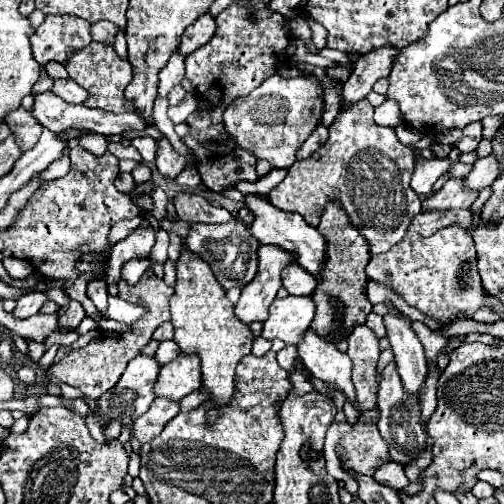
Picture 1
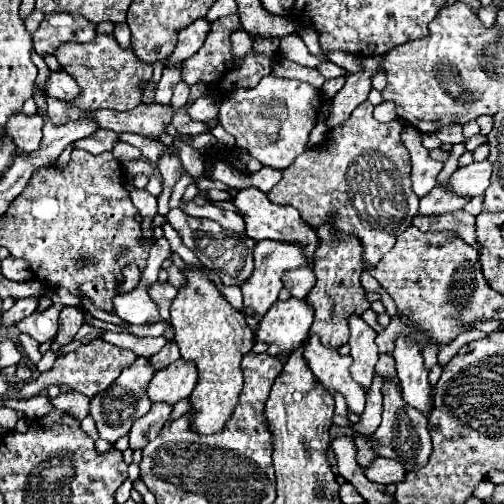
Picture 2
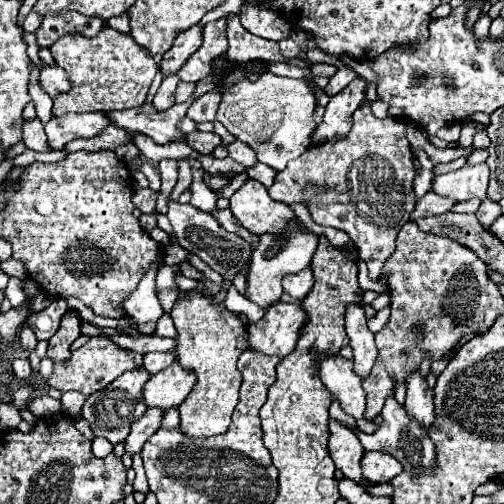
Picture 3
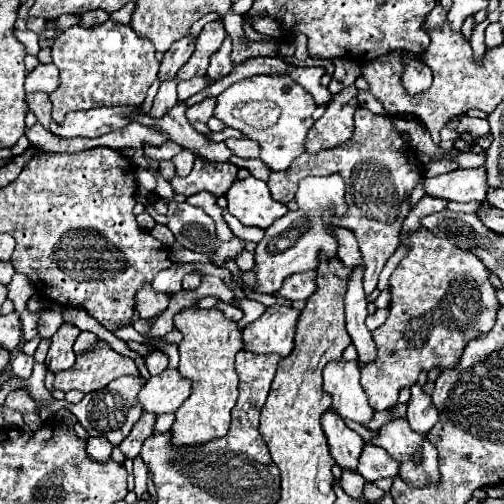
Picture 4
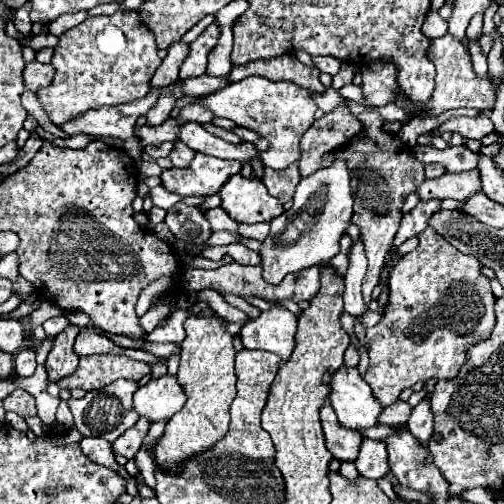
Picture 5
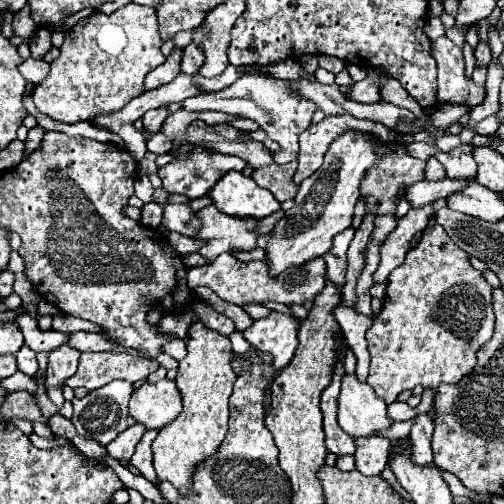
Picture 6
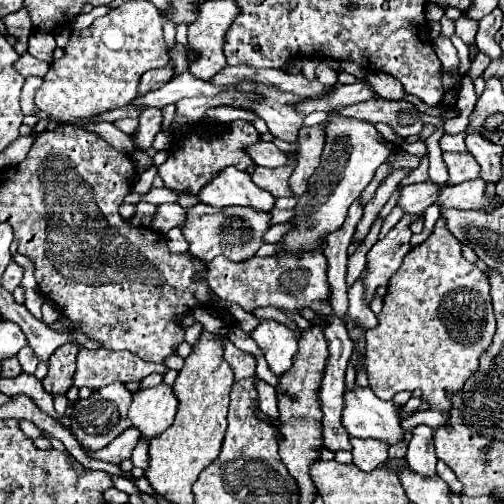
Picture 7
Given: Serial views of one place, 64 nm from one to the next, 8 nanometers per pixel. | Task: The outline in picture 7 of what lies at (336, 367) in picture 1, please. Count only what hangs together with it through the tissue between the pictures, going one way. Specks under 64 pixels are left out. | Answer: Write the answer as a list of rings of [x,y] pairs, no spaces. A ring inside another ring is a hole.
[[[356,386],[344,394],[342,424],[350,436],[376,438],[390,446],[404,442],[404,428],[400,426],[396,404],[380,400],[370,388]]]

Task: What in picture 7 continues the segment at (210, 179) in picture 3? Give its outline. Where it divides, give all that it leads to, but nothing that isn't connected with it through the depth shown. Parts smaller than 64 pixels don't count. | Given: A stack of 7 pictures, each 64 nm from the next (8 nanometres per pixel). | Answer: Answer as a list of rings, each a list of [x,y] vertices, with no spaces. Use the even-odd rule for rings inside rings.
[[[234,120],[226,128],[222,124],[206,122],[204,136],[200,136],[196,128],[188,128],[168,148],[168,160],[162,166],[158,166],[158,176],[164,180],[164,186],[170,190],[198,194],[202,186],[226,166],[236,166],[238,170],[246,170],[248,166],[254,166],[254,160],[248,156],[246,150],[258,142],[262,142],[258,130],[250,122],[244,122],[244,120]]]

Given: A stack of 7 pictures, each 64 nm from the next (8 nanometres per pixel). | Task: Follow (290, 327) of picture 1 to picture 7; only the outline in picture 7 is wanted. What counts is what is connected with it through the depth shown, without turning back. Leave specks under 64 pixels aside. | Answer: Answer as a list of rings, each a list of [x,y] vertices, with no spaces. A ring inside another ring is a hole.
[[[262,320],[252,332],[252,338],[264,352],[264,358],[276,376],[282,376],[288,368],[292,368],[298,352],[298,340],[292,330],[274,320]]]

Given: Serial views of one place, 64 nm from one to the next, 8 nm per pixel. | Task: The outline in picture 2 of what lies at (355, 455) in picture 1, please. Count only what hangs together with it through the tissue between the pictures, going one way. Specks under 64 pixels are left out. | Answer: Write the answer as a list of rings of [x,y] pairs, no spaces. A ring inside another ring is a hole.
[[[354,438],[354,442],[356,442],[356,446],[358,446],[358,464],[362,466],[362,468],[366,468],[374,458],[376,458],[376,454],[370,450],[370,444],[364,440],[364,438]]]

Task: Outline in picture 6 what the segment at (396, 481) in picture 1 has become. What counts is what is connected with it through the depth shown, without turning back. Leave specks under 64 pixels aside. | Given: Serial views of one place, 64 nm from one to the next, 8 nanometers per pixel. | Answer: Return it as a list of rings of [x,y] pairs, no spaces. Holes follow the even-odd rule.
[[[380,436],[370,438],[358,438],[356,440],[356,470],[360,470],[366,476],[380,474],[388,462],[390,454],[390,440]]]

